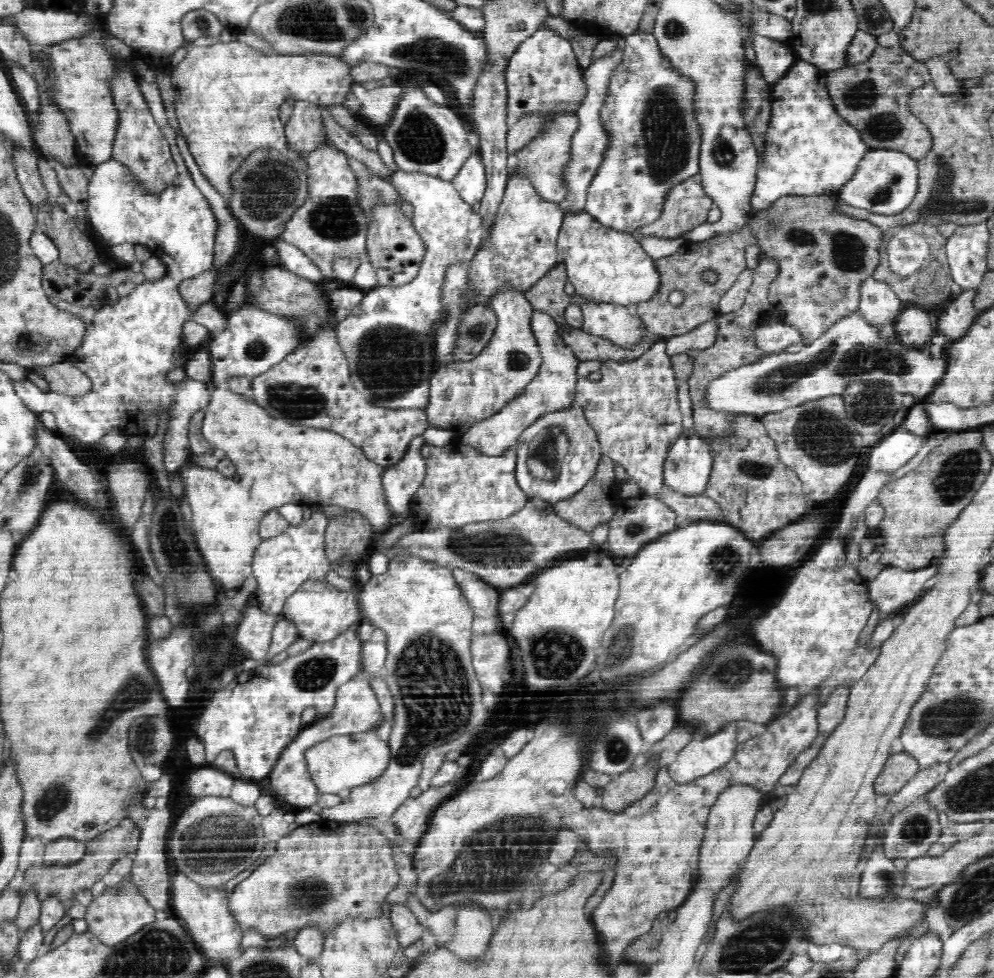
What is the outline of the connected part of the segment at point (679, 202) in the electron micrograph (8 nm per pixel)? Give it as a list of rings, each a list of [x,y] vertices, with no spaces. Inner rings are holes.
[[[695,174],[668,192],[663,202],[663,212],[654,222],[636,230],[636,240],[640,241],[642,236],[681,237],[707,222],[713,204],[713,200],[704,192],[701,176]]]

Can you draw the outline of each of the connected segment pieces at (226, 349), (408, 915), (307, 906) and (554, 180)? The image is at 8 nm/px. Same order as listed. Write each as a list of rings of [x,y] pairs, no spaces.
[[[242,303],[236,310],[227,315],[227,327],[218,336],[212,337],[210,342],[211,371],[214,382],[220,380],[230,381],[232,377],[258,377],[267,372],[274,365],[283,361],[294,348],[298,348],[300,342],[299,322],[294,318],[284,318],[280,314],[272,314],[271,311],[264,311],[262,307]]]
[[[390,904],[390,910],[390,919],[401,950],[412,946],[420,939],[425,928],[406,905]]]
[[[320,819],[314,824],[306,824],[296,828],[294,832],[290,832],[288,836],[280,838],[276,852],[266,859],[266,862],[258,868],[258,870],[251,873],[249,878],[236,885],[234,891],[229,897],[229,906],[231,914],[234,915],[235,921],[240,924],[242,928],[256,929],[260,935],[266,938],[276,938],[282,934],[291,931],[300,931],[305,927],[316,927],[320,933],[326,935],[330,931],[334,931],[347,917],[356,918],[356,916],[363,916],[363,918],[380,918],[382,915],[382,906],[386,904],[388,894],[396,888],[399,884],[400,878],[397,872],[397,867],[392,854],[391,842],[376,828],[366,823],[341,823],[338,821],[328,821],[327,819]]]
[[[562,114],[548,126],[548,130],[544,130],[542,134],[538,134],[536,138],[532,138],[524,147],[513,155],[513,160],[508,162],[509,172],[511,176],[516,173],[522,174],[529,178],[529,183],[536,189],[545,201],[549,203],[557,203],[561,205],[564,198],[568,196],[568,189],[565,189],[565,182],[562,182],[561,171],[572,158],[570,148],[572,146],[572,134],[576,132],[579,126],[579,114]]]

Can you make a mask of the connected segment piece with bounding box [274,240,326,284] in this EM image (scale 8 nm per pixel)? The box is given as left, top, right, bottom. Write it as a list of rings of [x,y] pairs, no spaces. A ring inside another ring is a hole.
[[[278,240],[278,242],[274,241],[274,247],[278,251],[279,262],[284,269],[313,283],[321,284],[326,281],[320,269],[312,264],[312,261],[297,246]]]

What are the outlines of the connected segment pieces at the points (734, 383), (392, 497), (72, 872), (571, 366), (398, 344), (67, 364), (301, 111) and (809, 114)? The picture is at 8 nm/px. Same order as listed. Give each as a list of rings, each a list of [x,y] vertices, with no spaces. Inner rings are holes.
[[[856,310],[853,314],[840,318],[836,324],[832,324],[820,338],[808,344],[803,344],[795,353],[789,353],[788,351],[770,353],[758,362],[748,363],[746,366],[725,371],[718,378],[714,378],[713,382],[710,382],[709,386],[706,387],[705,404],[710,410],[716,410],[717,413],[760,417],[769,413],[792,409],[829,395],[842,396],[848,384],[857,381],[866,383],[866,380],[888,380],[888,384],[894,388],[894,391],[902,392],[902,394],[914,394],[916,400],[922,400],[924,396],[931,394],[944,376],[946,362],[924,356],[922,352],[918,352],[918,348],[904,346],[902,342],[897,341],[898,336],[896,334],[889,341],[884,341],[880,331],[878,326],[872,326],[866,318],[863,318],[863,314],[859,314],[859,311]]]
[[[423,435],[412,440],[407,454],[396,464],[386,467],[382,474],[382,486],[386,493],[386,503],[393,518],[402,514],[409,518],[410,504],[416,491],[422,486],[426,476],[426,461],[421,457],[421,448],[425,444]]]
[[[124,818],[118,826],[110,828],[92,840],[85,841],[85,854],[77,864],[71,866],[32,866],[24,872],[24,880],[20,885],[20,897],[24,897],[30,887],[36,886],[36,897],[40,904],[54,897],[60,902],[76,898],[81,890],[91,890],[94,884],[102,881],[110,871],[110,867],[126,854],[133,854],[139,843],[140,829],[129,819]]]
[[[534,311],[530,325],[542,357],[536,378],[532,379],[521,396],[508,402],[497,414],[473,424],[460,439],[464,446],[473,447],[484,455],[502,456],[506,450],[517,446],[519,436],[532,422],[538,421],[542,416],[551,414],[553,411],[565,410],[573,406],[577,381],[580,377],[576,373],[580,359],[561,340],[556,321],[549,314]]]
[[[396,171],[392,174],[393,186],[402,200],[412,204],[413,227],[425,244],[425,253],[416,278],[402,286],[376,286],[365,290],[364,298],[352,309],[344,320],[336,322],[335,332],[341,349],[348,359],[350,380],[355,390],[367,403],[388,409],[425,410],[430,400],[430,379],[434,374],[432,336],[443,321],[447,310],[442,301],[442,284],[450,264],[471,262],[481,248],[482,239],[489,233],[483,225],[483,217],[472,211],[472,206],[460,198],[452,182],[422,173]]]
[[[70,360],[30,371],[44,378],[50,391],[62,395],[84,396],[92,390],[92,381]]]
[[[298,100],[293,113],[285,124],[285,137],[289,148],[307,159],[312,150],[327,143],[326,129],[322,123],[322,109],[310,101]]]
[[[796,60],[784,78],[772,85],[771,119],[765,135],[765,146],[760,152],[758,170],[756,170],[757,182],[751,198],[753,210],[764,210],[772,202],[788,195],[831,194],[831,196],[838,196],[838,192],[856,172],[862,156],[870,149],[862,141],[860,131],[848,124],[848,121],[836,112],[826,89],[827,73],[810,62]]]

